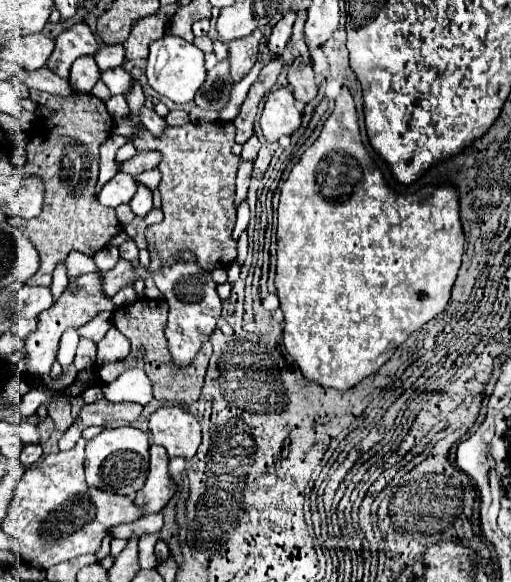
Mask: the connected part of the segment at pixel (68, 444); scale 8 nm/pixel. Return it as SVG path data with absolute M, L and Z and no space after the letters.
M100 399L96 403L84 405L72 423L72 427L62 435L60 449L72 449L82 435L82 431L90 425L120 425L120 423L132 423L142 413L142 405L138 403L110 403L106 399Z

